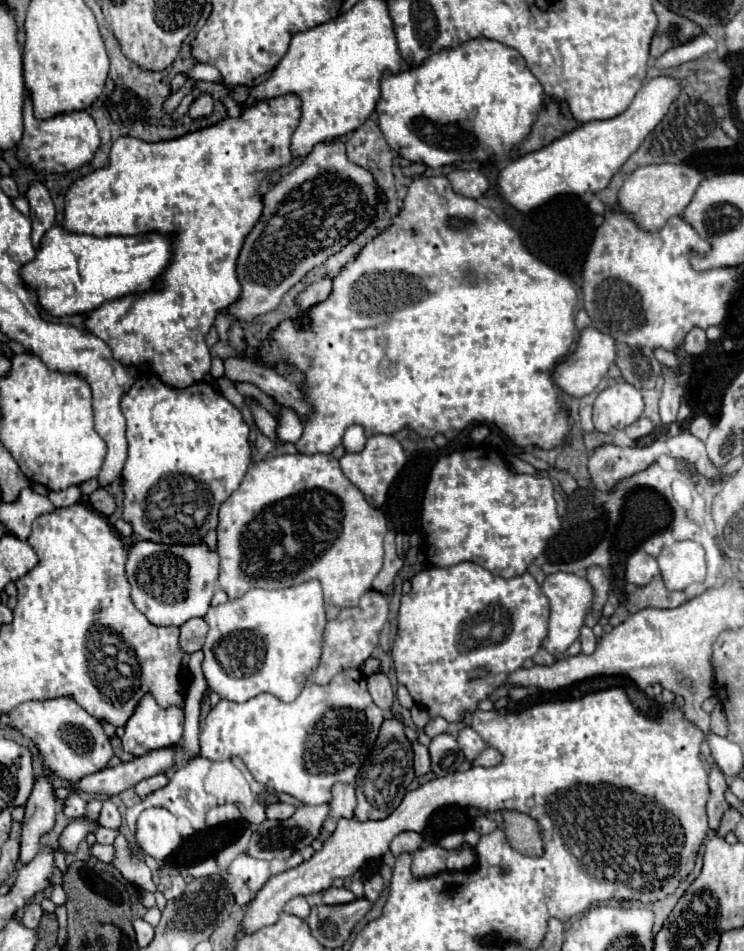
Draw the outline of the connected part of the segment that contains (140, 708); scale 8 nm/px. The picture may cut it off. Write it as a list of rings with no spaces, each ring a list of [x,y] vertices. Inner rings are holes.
[[[144,696],[124,726],[124,752],[142,756],[148,750],[174,746],[182,740],[182,724],[184,712],[180,708],[164,710],[152,696]]]

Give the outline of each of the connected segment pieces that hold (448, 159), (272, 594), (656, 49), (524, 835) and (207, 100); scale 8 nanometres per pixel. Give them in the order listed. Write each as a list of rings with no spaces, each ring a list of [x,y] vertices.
[[[478,38],[478,40],[468,40],[466,44],[462,44],[458,48],[450,48],[450,50],[442,50],[438,54],[432,54],[418,68],[410,68],[410,70],[400,72],[400,74],[388,74],[386,72],[382,78],[382,98],[376,106],[376,112],[378,112],[378,122],[382,128],[382,134],[394,152],[398,152],[400,156],[404,156],[410,162],[420,162],[420,164],[426,164],[430,168],[442,168],[442,166],[450,166],[452,162],[472,162],[472,160],[484,162],[484,160],[490,160],[490,156],[496,162],[508,160],[508,156],[512,154],[512,146],[516,146],[522,138],[528,136],[528,132],[530,132],[530,128],[538,116],[538,108],[542,104],[544,104],[544,90],[542,90],[540,82],[532,76],[532,72],[526,68],[524,58],[510,46],[504,46],[504,44],[494,42],[494,40]]]
[[[318,580],[280,590],[252,588],[236,600],[210,608],[204,620],[208,634],[202,646],[202,672],[208,688],[224,700],[244,702],[270,692],[282,702],[292,702],[320,664],[328,620]]]
[[[654,2],[654,12],[658,14],[658,30],[656,30],[656,34],[652,38],[652,46],[650,46],[650,56],[652,58],[658,58],[668,48],[684,44],[692,36],[704,32],[700,26],[692,24],[692,20],[670,12],[660,2]]]
[[[502,810],[504,816],[504,832],[514,850],[520,850],[526,856],[542,856],[544,854],[544,844],[540,836],[538,822],[530,818],[524,812],[514,812],[514,810]]]
[[[198,96],[196,100],[194,100],[194,104],[190,106],[190,116],[192,118],[200,118],[200,116],[208,116],[210,112],[212,112],[212,98],[210,96]]]

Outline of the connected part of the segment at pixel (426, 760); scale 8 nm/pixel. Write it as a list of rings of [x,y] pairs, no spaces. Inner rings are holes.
[[[418,740],[412,744],[414,748],[414,772],[416,776],[422,776],[430,772],[430,752],[426,746],[422,746]]]

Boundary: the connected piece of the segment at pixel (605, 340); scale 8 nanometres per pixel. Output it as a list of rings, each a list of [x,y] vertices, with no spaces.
[[[588,326],[580,332],[580,342],[576,346],[576,352],[570,356],[570,360],[564,360],[562,364],[556,366],[554,380],[566,394],[582,398],[600,384],[600,380],[608,374],[608,370],[614,362],[616,362],[616,340],[608,334],[602,334],[600,330],[596,330],[592,326]]]

